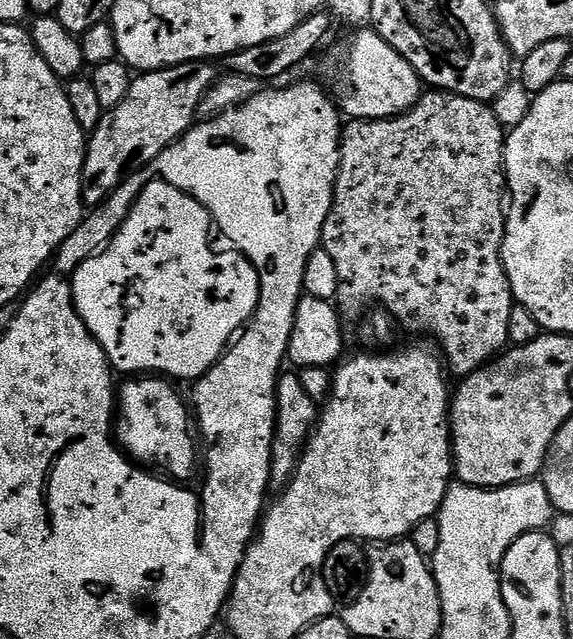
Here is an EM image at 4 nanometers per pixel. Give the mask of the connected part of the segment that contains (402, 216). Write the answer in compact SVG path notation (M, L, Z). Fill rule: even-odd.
M428 90L420 94L415 104L403 115L397 115L393 119L353 119L343 127L343 138L339 140L339 172L335 182L335 196L329 209L329 217L323 226L323 238L321 240L321 249L333 257L337 264L337 277L339 278L339 294L337 296L337 307L348 320L358 320L364 314L365 309L372 305L384 307L389 314L395 316L404 328L412 327L415 331L428 331L429 334L435 335L437 342L443 346L442 354L445 356L446 366L449 368L452 376L466 377L472 375L477 369L481 369L492 359L496 358L508 346L509 343L509 313L513 306L513 296L511 286L507 280L507 274L503 268L503 229L505 226L505 172L503 169L503 148L505 146L505 129L497 121L494 110L488 104L479 103L476 99L454 95L452 91Z

